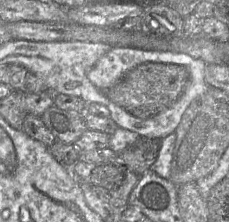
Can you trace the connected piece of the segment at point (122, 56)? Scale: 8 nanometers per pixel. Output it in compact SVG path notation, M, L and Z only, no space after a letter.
M111 47L89 70L88 79L101 91L117 84L129 71L144 63L165 63L175 59L175 52Z

